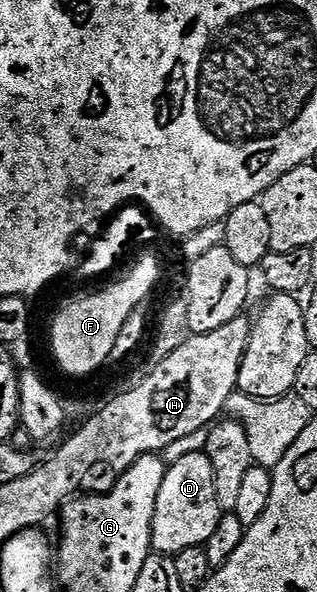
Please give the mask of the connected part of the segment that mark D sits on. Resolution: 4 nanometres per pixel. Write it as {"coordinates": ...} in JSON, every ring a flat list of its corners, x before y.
{"coordinates":[[206,452,181,456,181,460,168,465,157,496,151,529,152,551,174,556,185,552,185,548,204,547,217,530,220,517,217,488,213,484,213,464,209,464,209,456]]}

